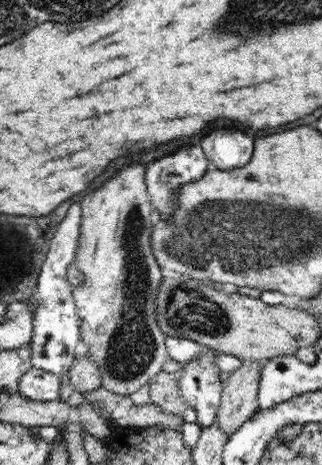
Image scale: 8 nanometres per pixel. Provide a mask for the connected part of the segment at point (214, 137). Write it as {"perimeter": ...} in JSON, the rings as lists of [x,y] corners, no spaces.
{"perimeter":[[[235,129],[211,131],[200,143],[211,168],[221,171],[247,165],[254,153],[254,139]]]}

